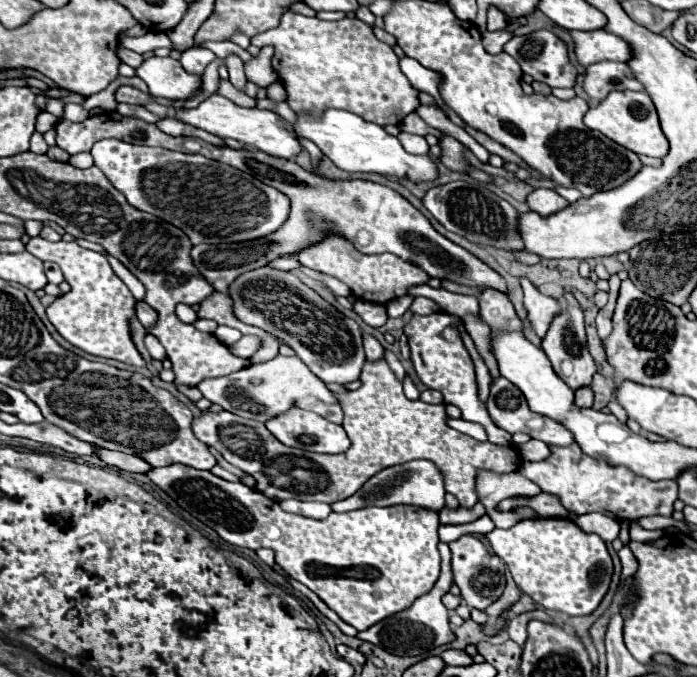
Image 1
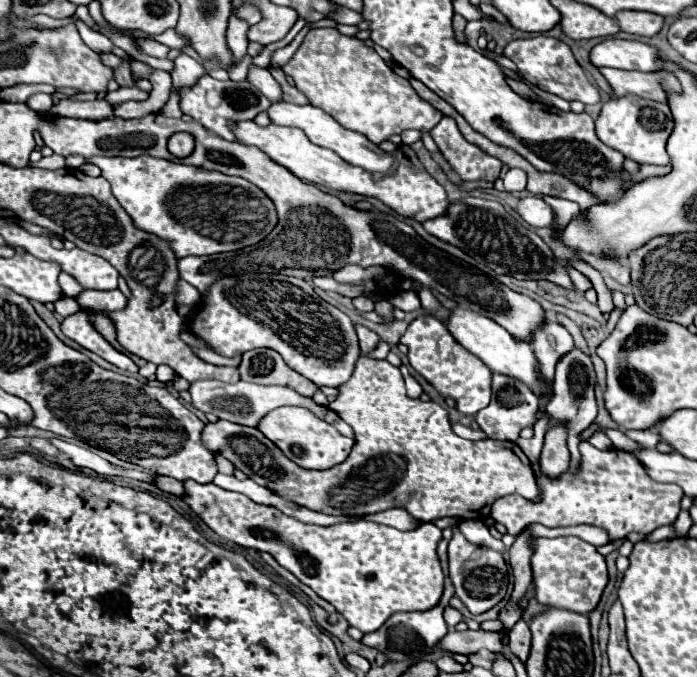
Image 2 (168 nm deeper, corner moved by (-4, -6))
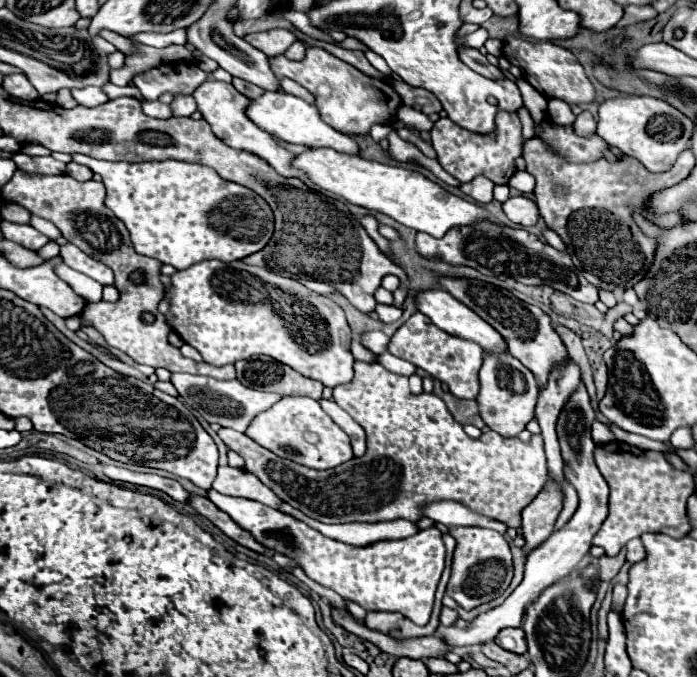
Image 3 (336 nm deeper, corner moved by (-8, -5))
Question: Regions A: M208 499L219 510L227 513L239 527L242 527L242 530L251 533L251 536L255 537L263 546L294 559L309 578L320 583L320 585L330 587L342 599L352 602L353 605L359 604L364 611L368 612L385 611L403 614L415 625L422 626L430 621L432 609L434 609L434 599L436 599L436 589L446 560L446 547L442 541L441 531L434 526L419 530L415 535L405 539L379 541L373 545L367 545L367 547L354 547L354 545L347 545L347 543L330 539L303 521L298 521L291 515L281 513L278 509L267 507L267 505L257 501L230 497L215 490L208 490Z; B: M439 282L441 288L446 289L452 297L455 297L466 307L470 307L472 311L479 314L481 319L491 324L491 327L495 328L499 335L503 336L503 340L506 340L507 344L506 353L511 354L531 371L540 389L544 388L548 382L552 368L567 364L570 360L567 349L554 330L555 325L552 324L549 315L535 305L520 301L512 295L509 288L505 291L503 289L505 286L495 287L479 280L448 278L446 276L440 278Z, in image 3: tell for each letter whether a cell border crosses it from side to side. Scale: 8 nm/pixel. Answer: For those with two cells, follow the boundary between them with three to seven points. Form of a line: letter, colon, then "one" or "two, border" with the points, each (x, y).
A: one
B: one

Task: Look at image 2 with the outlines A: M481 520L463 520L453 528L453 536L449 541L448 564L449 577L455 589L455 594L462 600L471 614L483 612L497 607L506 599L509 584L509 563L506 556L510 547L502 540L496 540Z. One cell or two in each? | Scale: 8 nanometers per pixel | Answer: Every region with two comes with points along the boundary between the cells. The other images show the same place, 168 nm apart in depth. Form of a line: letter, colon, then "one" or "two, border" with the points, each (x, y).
A: two, border (457, 526), (457, 529), (468, 541), (495, 549), (505, 557)

